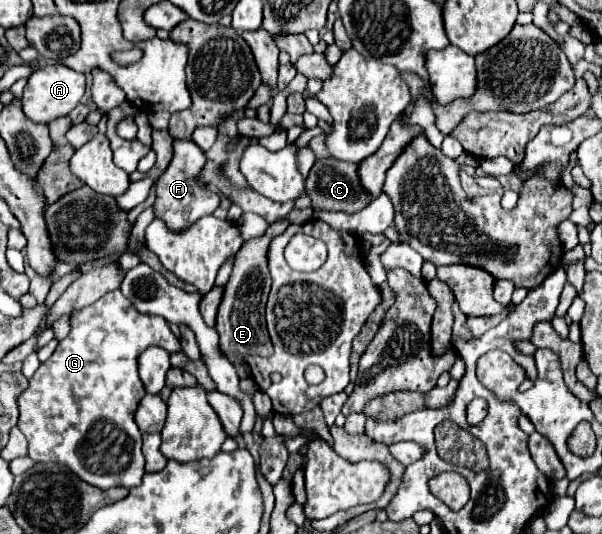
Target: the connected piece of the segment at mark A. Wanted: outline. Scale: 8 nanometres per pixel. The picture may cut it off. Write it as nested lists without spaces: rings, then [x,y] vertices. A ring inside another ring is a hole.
[[[48,65],[48,67],[40,67],[36,69],[26,87],[24,87],[24,95],[22,95],[22,105],[24,105],[24,113],[28,119],[36,121],[36,123],[50,123],[54,119],[66,117],[82,99],[86,89],[86,77],[70,67],[64,65]]]

